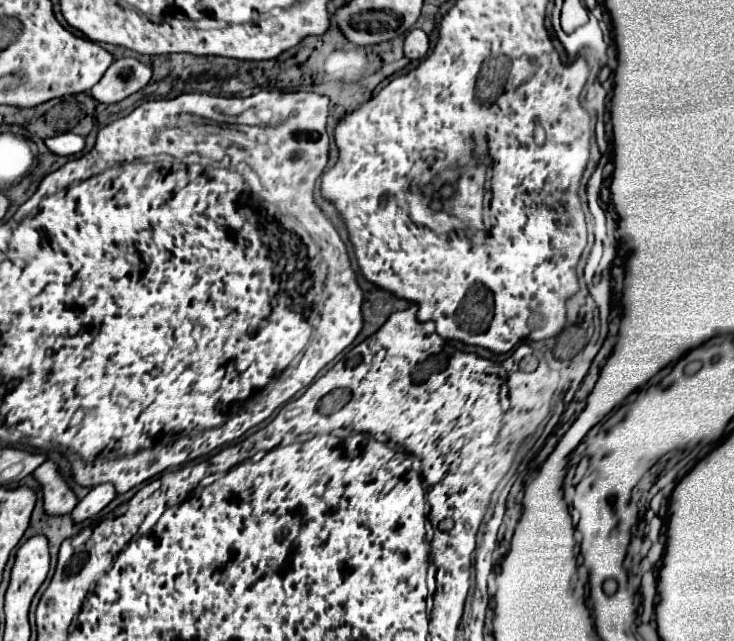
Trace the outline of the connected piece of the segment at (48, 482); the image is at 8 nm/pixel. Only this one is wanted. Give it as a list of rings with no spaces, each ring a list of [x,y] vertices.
[[[45,461],[35,469],[35,479],[43,485],[45,493],[45,513],[49,515],[65,515],[71,513],[77,505],[77,497],[59,473],[57,465],[53,461]]]

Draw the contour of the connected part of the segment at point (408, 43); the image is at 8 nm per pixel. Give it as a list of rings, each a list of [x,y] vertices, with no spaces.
[[[413,29],[407,33],[403,41],[403,51],[407,59],[423,59],[429,51],[429,39],[421,29]]]

